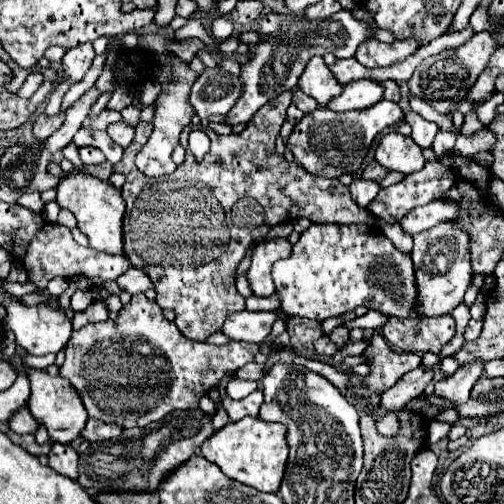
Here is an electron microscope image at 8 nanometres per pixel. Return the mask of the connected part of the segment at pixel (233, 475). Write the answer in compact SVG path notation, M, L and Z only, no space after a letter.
M245 417L219 429L209 441L203 443L201 453L207 461L215 463L229 479L255 487L257 491L275 493L285 475L285 463L289 457L285 435L287 431L283 423L265 423L259 417Z

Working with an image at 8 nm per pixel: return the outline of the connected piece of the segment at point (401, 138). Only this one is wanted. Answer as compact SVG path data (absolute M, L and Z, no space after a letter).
M397 131L383 135L375 151L375 159L389 171L401 171L405 175L419 171L425 165L425 157L413 139Z

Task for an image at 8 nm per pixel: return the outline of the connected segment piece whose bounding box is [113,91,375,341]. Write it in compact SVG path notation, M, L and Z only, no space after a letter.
M283 91L277 99L271 99L253 115L253 119L241 133L221 137L209 131L213 147L201 163L195 161L193 153L187 147L187 137L193 131L193 125L189 125L183 131L183 147L187 149L187 157L185 163L173 171L173 175L145 177L135 167L137 145L145 145L145 123L139 123L135 127L135 137L125 149L121 163L113 165L117 173L125 175L125 185L121 187L123 199L127 203L127 211L123 217L125 255L131 259L133 267L149 275L157 291L157 305L163 309L173 309L177 313L177 329L193 341L205 341L215 331L221 331L221 325L229 313L245 309L245 299L235 289L235 271L249 245L257 239L263 239L271 227L283 221L293 221L297 217L307 217L313 223L375 223L375 217L369 215L365 207L357 207L357 203L353 203L349 189L341 185L339 179L309 175L297 163L287 163L285 159L279 159L275 155L275 137L287 119L287 109L292 103L292 97L293 91Z

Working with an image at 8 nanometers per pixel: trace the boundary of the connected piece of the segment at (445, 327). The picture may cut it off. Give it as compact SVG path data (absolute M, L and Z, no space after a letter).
M413 309L405 313L405 317L389 317L383 325L383 337L397 351L407 353L437 353L443 345L453 337L455 321L451 315L439 315L437 319L421 319L421 315L413 315Z

